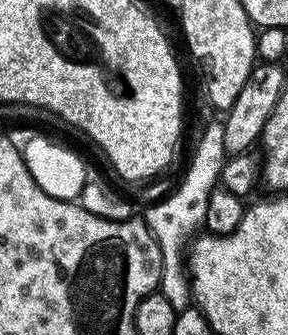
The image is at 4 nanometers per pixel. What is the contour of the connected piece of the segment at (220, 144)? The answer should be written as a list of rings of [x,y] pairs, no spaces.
[[[210,122],[206,131],[202,134],[194,154],[190,160],[190,166],[184,179],[175,194],[167,196],[163,202],[158,202],[150,207],[146,214],[143,213],[143,221],[158,241],[162,250],[162,281],[160,292],[168,298],[172,308],[176,311],[185,310],[191,305],[192,295],[190,293],[189,275],[184,269],[184,253],[188,243],[197,235],[196,231],[203,227],[207,216],[208,196],[215,189],[216,183],[221,176],[222,166],[228,159],[224,148],[224,128],[222,122]]]

